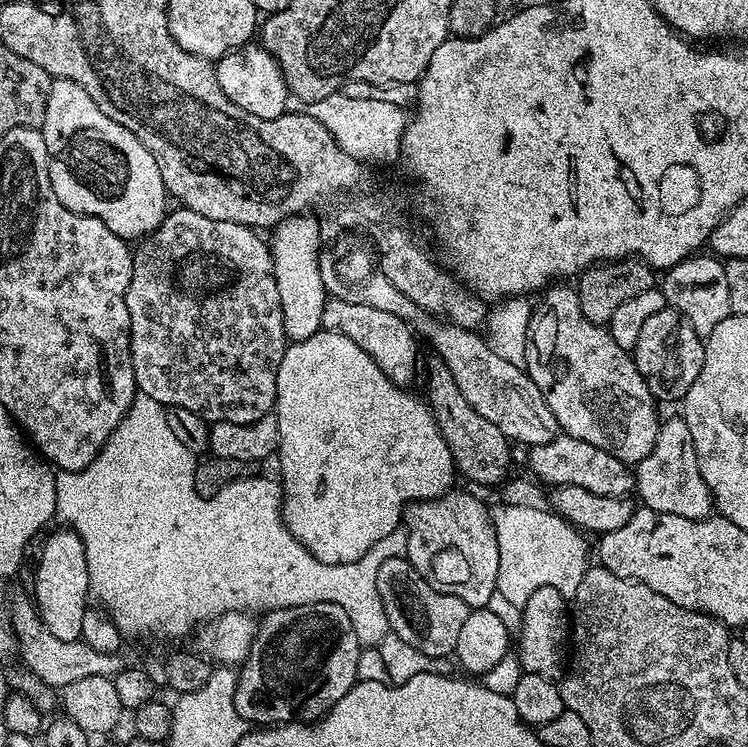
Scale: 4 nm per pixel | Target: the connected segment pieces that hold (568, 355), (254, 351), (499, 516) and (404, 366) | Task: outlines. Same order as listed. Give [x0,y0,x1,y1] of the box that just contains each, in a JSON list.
[[526,282,662,466],[126,206,286,424],[490,503,588,608],[321,298,417,386]]

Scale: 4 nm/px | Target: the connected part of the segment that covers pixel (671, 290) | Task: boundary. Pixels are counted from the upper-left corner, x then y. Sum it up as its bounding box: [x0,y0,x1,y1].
[662,254,730,338]

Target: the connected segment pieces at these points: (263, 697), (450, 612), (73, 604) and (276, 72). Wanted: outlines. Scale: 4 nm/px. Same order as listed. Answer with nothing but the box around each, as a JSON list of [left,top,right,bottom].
[[234,602,362,726],[378,556,470,658],[34,531,90,642],[215,42,290,120]]

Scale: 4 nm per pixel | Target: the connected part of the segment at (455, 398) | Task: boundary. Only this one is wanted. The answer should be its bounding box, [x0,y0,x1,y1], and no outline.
[426,354,512,486]

